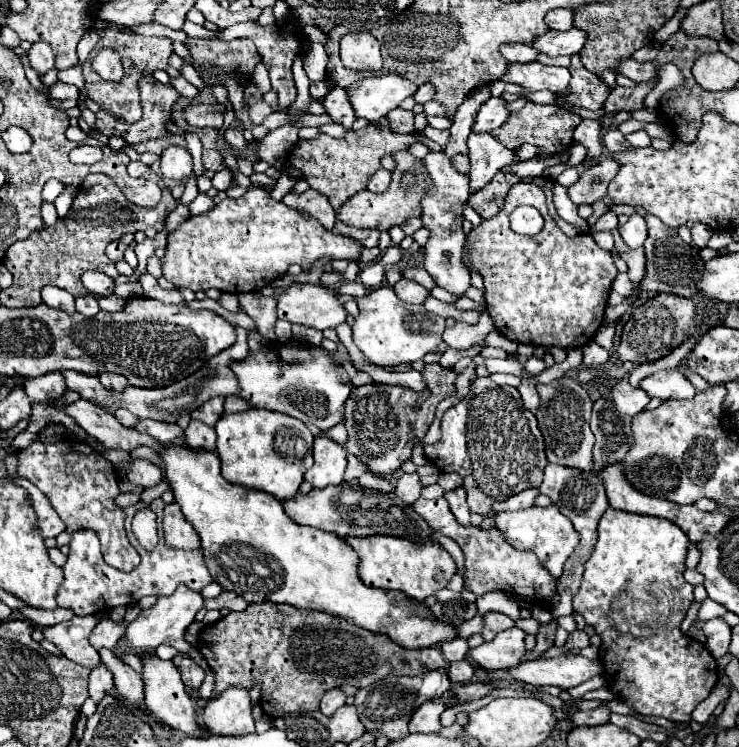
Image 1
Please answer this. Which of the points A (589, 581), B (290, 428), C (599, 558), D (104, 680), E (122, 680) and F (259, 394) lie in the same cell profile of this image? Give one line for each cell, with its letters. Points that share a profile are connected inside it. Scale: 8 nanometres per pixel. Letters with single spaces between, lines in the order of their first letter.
A C
B
D
E
F

